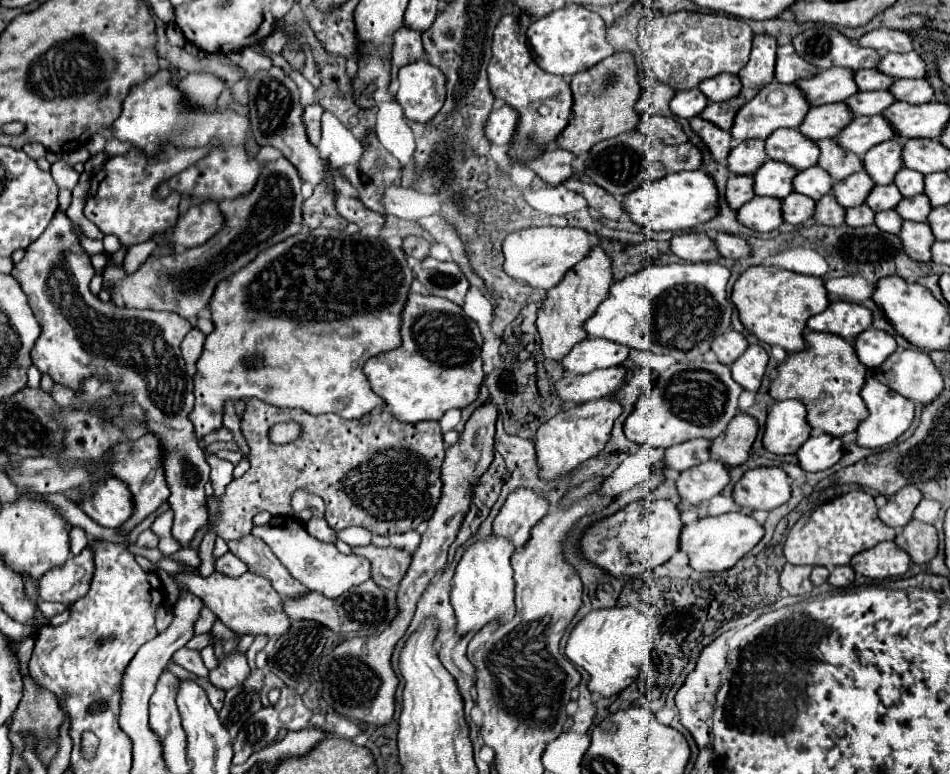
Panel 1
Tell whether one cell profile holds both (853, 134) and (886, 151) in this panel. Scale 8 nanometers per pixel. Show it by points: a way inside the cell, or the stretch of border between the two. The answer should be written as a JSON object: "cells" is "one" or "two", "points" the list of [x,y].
{"cells":"two","points":[[862,159],[863,156],[865,156],[865,154],[871,148],[873,148],[873,146],[876,146],[881,142],[899,139],[903,143]]}

